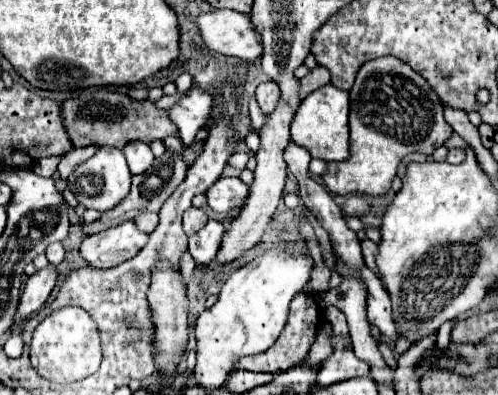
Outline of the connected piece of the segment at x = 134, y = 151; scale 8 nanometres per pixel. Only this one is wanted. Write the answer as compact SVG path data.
M131 141L131 143L127 143L123 147L123 155L125 155L127 165L129 165L133 175L145 173L147 169L151 169L153 159L155 159L151 147L147 143L143 143L143 141Z

